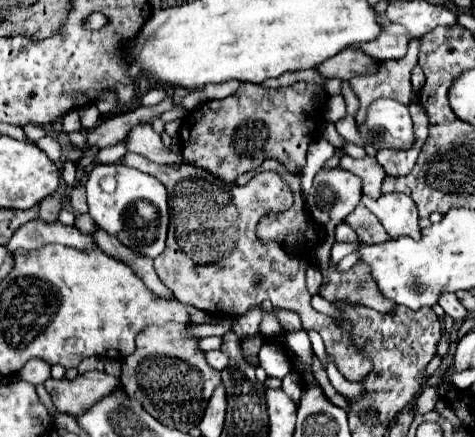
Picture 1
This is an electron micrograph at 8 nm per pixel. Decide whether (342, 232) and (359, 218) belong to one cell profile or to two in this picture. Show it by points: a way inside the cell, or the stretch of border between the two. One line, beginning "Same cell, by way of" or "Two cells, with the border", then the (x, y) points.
Two cells, with the border (345, 221), (357, 233), (358, 242)

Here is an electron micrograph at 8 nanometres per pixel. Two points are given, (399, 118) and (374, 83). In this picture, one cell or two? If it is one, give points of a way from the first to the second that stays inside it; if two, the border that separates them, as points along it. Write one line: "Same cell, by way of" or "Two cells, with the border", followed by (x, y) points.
Two cells, with the border (358, 125), (365, 122), (368, 107), (375, 100), (390, 98), (401, 102), (401, 104), (408, 105)

